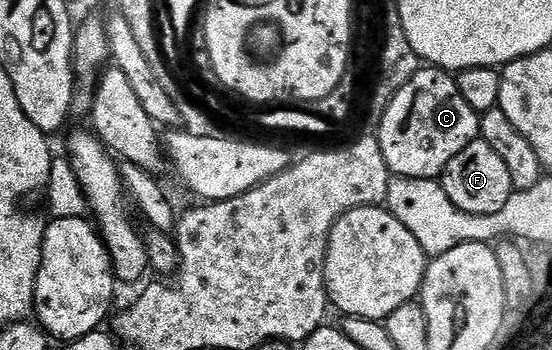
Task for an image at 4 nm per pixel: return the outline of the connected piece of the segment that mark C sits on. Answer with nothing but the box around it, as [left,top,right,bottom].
[377,67,480,181]

